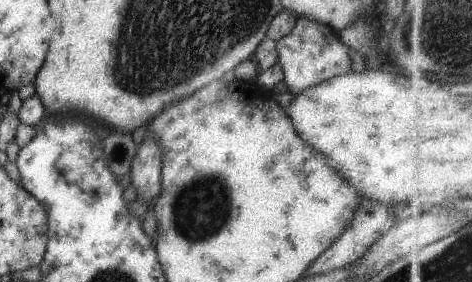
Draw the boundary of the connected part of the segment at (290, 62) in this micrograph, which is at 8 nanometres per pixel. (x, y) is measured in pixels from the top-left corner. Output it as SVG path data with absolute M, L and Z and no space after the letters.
M297 17L290 33L280 37L274 45L276 45L276 55L278 55L277 63L283 73L282 81L294 96L308 87L314 87L331 77L351 71L348 47L344 43L340 45L331 27L310 21L306 17Z

